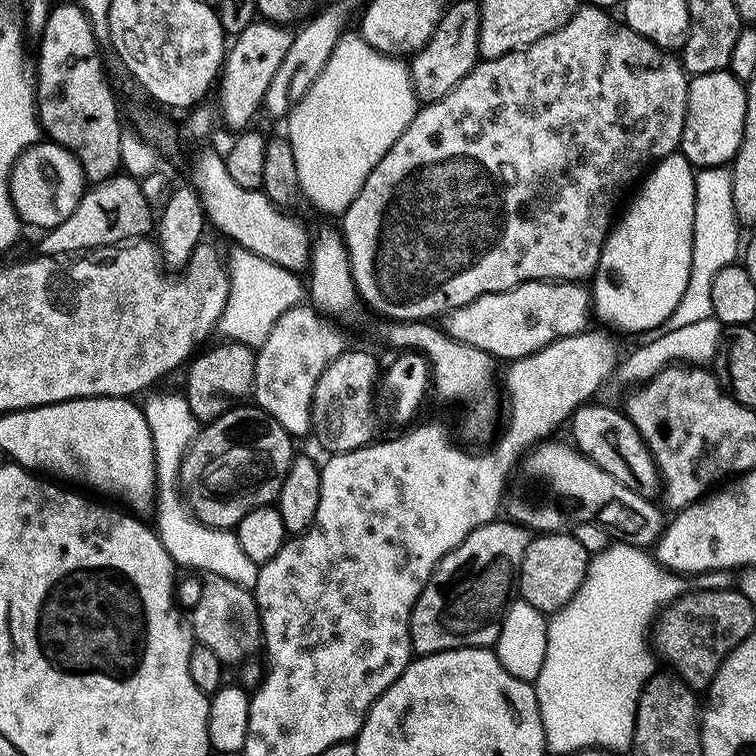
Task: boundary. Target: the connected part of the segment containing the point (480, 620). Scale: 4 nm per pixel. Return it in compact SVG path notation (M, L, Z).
M497 518L491 524L475 528L457 548L442 557L430 574L418 602L412 607L408 629L413 653L427 654L445 652L451 648L486 648L495 645L501 634L501 625L495 620L495 616L499 617L505 611L513 595L511 592L514 592L518 580L524 551L533 538L529 529L514 524L507 518Z

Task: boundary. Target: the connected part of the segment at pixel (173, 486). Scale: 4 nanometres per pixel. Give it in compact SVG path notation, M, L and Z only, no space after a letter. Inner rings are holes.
M154 394L144 402L142 409L151 430L152 450L155 452L154 509L157 516L154 528L165 550L177 565L185 564L188 568L197 568L203 574L221 576L249 590L255 589L258 566L246 558L235 531L207 528L188 511L179 493L181 458L200 429L200 422L192 415L187 399L178 394Z

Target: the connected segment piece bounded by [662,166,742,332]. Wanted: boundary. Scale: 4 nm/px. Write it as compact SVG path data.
M731 167L702 168L695 173L694 182L694 218L692 222L692 261L690 262L690 274L686 282L686 288L676 308L666 318L662 325L663 331L679 330L681 326L690 326L693 322L699 322L712 316L712 303L710 302L710 286L714 282L714 274L726 266L737 263L742 252L742 225L736 219L734 210L734 182L732 181Z

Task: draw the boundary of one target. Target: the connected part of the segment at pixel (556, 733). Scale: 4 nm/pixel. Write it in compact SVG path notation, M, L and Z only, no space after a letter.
M627 542L609 543L608 547L595 553L588 561L588 573L572 601L547 621L545 661L540 676L534 681L547 751L580 754L586 748L602 748L608 754L627 753L632 747L636 703L645 680L654 672L654 652L649 641L647 644L644 639L647 636L649 639L658 613L667 609L677 596L689 591L688 582L692 582L691 587L696 590L722 588L726 584L724 576L723 571L698 572L689 580L687 575L668 571L645 549Z

